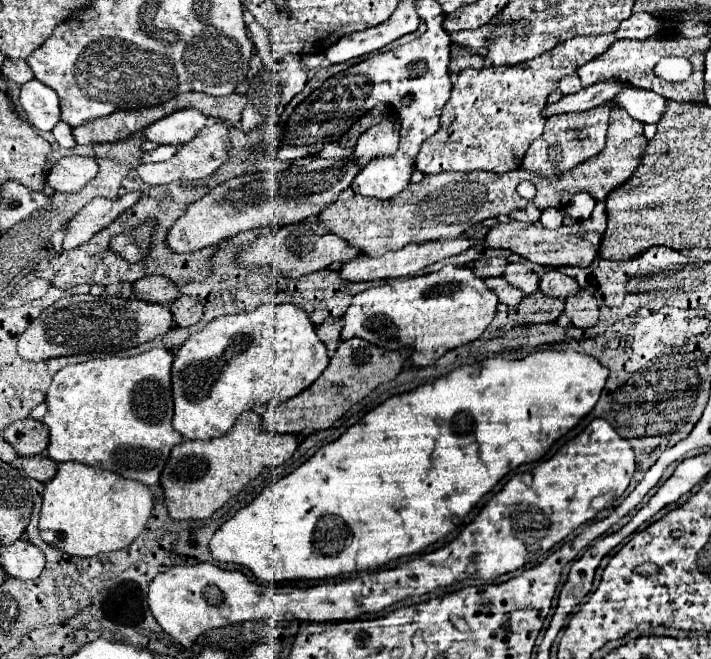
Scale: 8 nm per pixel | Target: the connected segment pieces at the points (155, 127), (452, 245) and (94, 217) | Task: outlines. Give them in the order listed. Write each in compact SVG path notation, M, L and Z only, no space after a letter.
M184 108L172 112L170 116L154 122L144 130L144 136L156 144L174 144L180 146L196 138L200 128L204 128L208 118L196 108Z
M458 236L458 238L448 238L448 240L428 240L428 242L412 242L408 246L404 246L402 250L396 250L396 252L388 252L380 258L370 258L370 256L358 256L350 262L346 262L340 270L340 276L350 280L350 282L364 282L364 280L386 280L386 278L406 278L406 276L412 276L420 270L424 270L426 266L438 262L438 260L444 260L448 256L456 256L468 248L472 248L476 242L468 236Z
M140 192L124 194L122 198L108 200L108 198L94 198L88 206L82 208L80 214L76 214L68 222L66 238L64 238L64 250L78 248L86 244L96 232L104 230L112 220L116 220L124 210L134 206L140 198Z

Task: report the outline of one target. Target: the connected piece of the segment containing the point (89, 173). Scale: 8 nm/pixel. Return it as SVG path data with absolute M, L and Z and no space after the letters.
M68 156L54 162L48 170L48 184L58 192L78 192L98 174L96 158Z

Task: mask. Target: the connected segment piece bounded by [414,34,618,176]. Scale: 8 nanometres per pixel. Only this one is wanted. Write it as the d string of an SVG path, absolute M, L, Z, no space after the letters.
M614 34L576 36L568 42L556 44L554 50L548 50L542 56L532 58L524 64L500 66L500 68L490 66L490 68L482 68L474 74L470 74L468 70L460 72L456 82L454 82L452 96L442 110L440 130L434 136L430 136L428 140L424 140L416 160L414 160L414 170L428 176L428 174L438 174L438 172L474 172L474 170L490 170L490 172L502 174L502 172L520 168L528 146L544 130L546 120L540 116L540 112L546 104L546 98L558 88L558 82L566 74L576 72L582 64L586 64L586 62L594 60L596 56L600 56L602 52L606 52L614 40L618 40Z

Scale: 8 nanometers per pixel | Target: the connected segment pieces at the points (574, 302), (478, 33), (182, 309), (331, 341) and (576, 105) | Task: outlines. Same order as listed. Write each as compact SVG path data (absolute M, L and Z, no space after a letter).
M580 290L578 294L570 296L566 300L566 310L564 314L572 320L572 324L576 328L592 328L598 324L598 302L596 298L586 292L586 290Z
M494 16L488 24L484 24L478 30L464 30L464 32L452 32L450 38L452 42L466 46L470 50L480 50L484 48L484 44L488 44L488 36L492 36L492 24L496 24L496 20L500 20L498 16Z
M180 296L176 302L172 302L170 310L178 326L192 326L204 314L204 306L196 298L190 298L190 296Z
M328 318L324 324L316 328L318 338L326 344L328 354L332 356L340 344L340 332L342 332L342 320L340 318Z
M610 80L610 82L600 82L600 84L594 84L590 88L584 88L580 90L578 94L568 94L568 96L562 96L558 102L554 104L548 104L544 108L544 118L550 118L550 116L556 116L556 114L564 114L564 112L584 112L584 110L590 110L590 108L596 108L604 102L612 102L612 98L628 84L622 84L622 82L616 82L616 80Z

